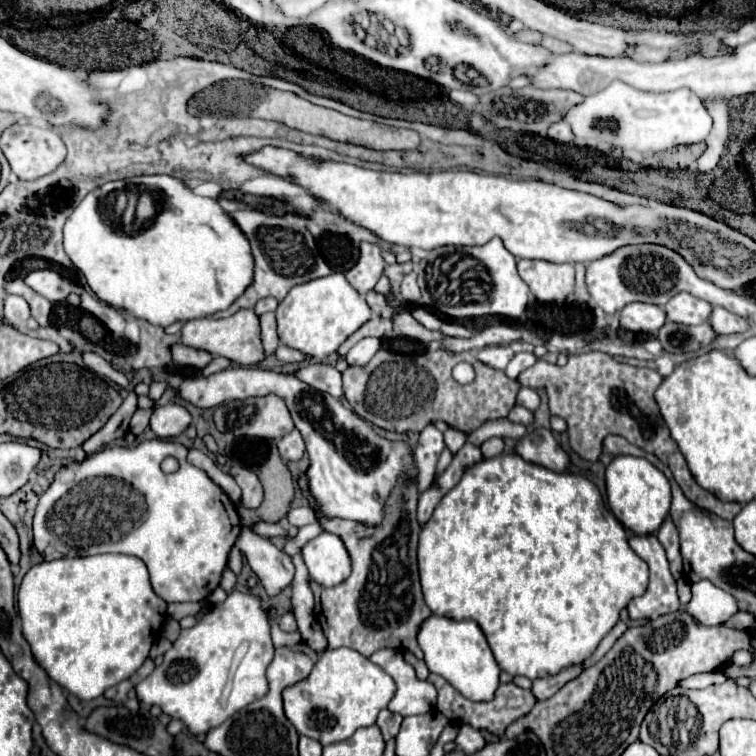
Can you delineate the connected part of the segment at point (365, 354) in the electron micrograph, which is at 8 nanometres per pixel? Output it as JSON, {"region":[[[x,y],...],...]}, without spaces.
{"region":[[[365,337],[345,355],[345,359],[349,365],[367,365],[379,349],[381,349],[381,343],[375,337]]]}

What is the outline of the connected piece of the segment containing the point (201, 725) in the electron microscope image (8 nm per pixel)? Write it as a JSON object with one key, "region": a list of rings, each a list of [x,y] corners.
{"region":[[[231,591],[227,599],[219,605],[213,605],[203,619],[191,627],[181,629],[173,647],[165,653],[165,659],[155,671],[137,683],[135,693],[141,703],[159,705],[163,713],[171,715],[173,719],[181,719],[185,727],[193,735],[203,735],[209,729],[221,725],[229,715],[243,709],[245,705],[261,699],[267,693],[267,677],[265,669],[273,659],[273,643],[269,633],[267,613],[261,609],[261,601],[253,595]]]}

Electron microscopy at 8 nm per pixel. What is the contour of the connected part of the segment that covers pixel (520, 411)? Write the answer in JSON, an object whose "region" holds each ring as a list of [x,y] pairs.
{"region":[[[515,405],[515,407],[513,407],[513,411],[507,415],[507,419],[509,419],[509,421],[513,421],[513,423],[531,425],[531,423],[535,421],[535,415],[533,415],[533,411],[529,411],[529,409],[521,407],[521,405]]]}

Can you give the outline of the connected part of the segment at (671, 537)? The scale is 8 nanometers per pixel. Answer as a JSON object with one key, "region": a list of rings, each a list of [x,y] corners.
{"region":[[[667,517],[665,523],[661,525],[661,529],[657,531],[657,539],[661,541],[661,545],[667,551],[667,559],[669,559],[673,577],[679,579],[681,569],[683,569],[683,559],[681,559],[681,553],[679,553],[679,533],[677,533],[677,527],[673,525],[671,517]]]}

